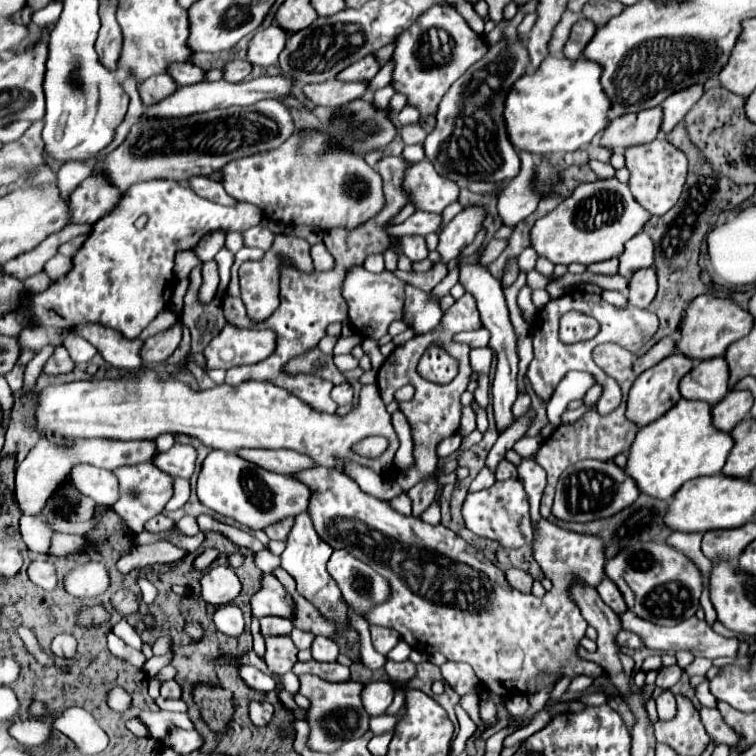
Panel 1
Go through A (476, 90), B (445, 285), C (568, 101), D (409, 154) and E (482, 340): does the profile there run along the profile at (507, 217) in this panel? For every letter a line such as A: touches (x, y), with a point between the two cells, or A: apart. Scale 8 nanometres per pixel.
A: touches (519, 167)
B: apart
C: touches (528, 151)
D: apart
E: apart

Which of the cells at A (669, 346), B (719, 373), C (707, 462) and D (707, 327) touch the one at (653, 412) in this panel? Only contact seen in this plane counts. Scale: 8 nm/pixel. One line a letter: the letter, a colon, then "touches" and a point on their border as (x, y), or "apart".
A: touches (657, 363)
B: touches (682, 378)
C: touches (662, 414)
D: touches (685, 356)

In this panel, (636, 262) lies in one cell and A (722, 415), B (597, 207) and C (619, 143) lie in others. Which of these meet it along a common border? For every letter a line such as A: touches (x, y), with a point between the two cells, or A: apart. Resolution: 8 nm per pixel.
A: apart
B: touches (627, 241)
C: apart

